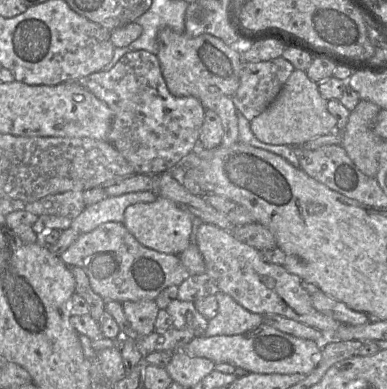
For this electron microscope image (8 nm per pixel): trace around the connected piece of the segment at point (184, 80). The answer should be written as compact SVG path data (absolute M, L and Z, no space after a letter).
M164 27L157 34L158 60L169 92L178 97L195 97L206 110L215 111L221 97L232 97L240 85L241 51L210 34L191 37Z

